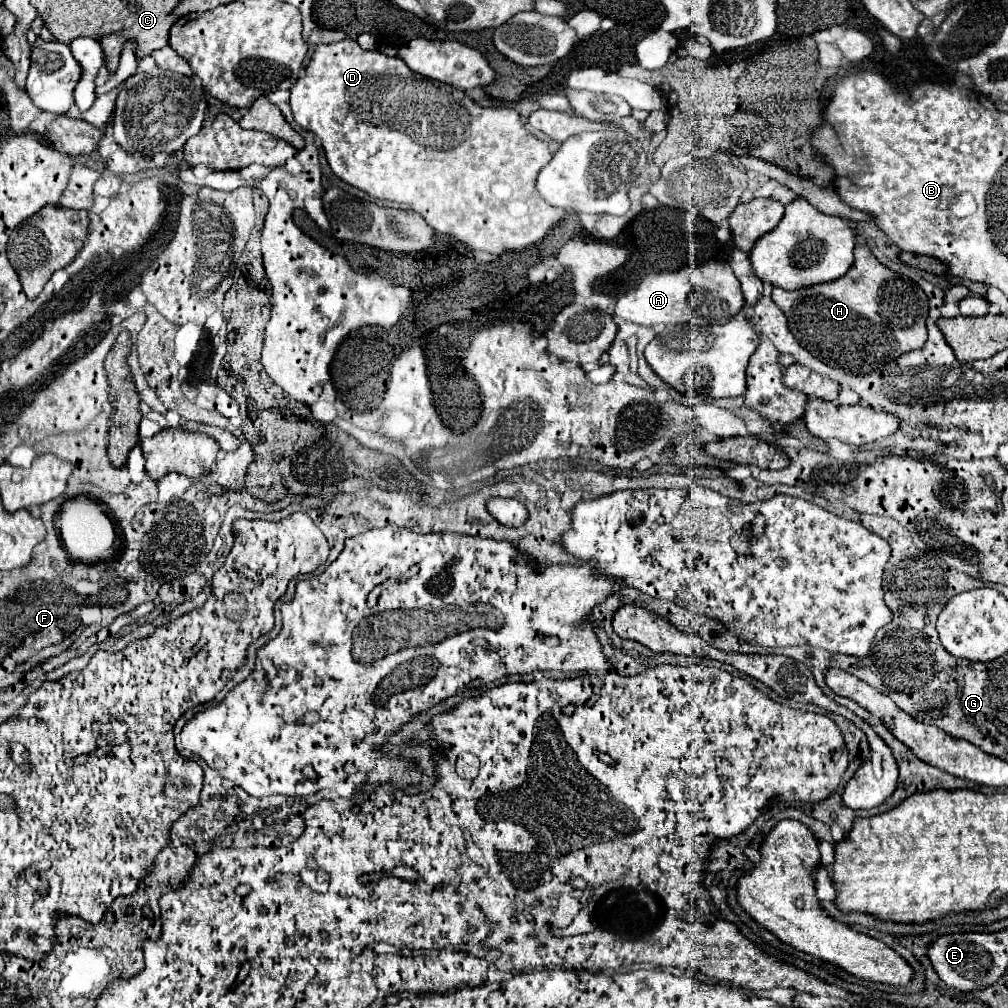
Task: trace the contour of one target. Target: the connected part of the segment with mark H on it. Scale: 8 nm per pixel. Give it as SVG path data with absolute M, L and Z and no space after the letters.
M860 244L854 250L854 264L850 272L846 272L842 278L824 282L824 284L814 284L808 288L800 290L782 290L776 288L772 290L772 300L776 306L786 314L788 326L796 340L808 350L814 352L816 358L824 360L826 364L834 368L842 368L848 372L872 372L884 366L886 362L898 358L904 352L918 350L926 342L926 318L928 318L928 296L924 290L912 282L906 276L896 274L894 270L886 268L876 260L868 244Z

